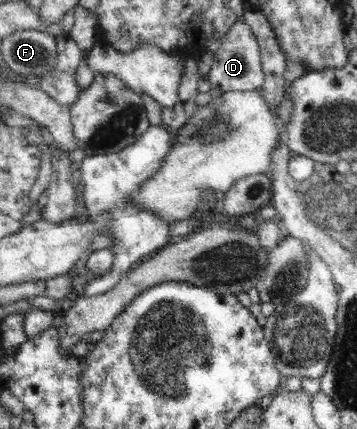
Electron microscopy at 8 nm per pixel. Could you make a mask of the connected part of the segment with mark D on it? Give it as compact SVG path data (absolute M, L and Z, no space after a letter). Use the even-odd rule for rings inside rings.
M237 19L223 36L220 47L215 51L207 78L213 90L219 90L223 94L227 91L255 90L263 86L265 73L262 69L259 41L245 19Z

